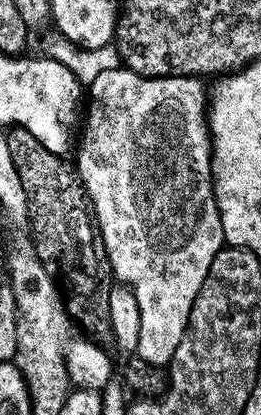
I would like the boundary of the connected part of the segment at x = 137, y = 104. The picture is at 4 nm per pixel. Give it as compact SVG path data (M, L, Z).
M117 67L118 69L106 69L95 72L92 80L94 82L88 85L88 105L90 101L90 110L85 110L84 124L80 129L80 141L82 137L82 146L78 149L78 159L76 158L76 166L80 179L86 185L87 195L90 197L90 202L93 205L93 220L96 222L97 236L100 238L103 247L106 249L106 255L111 263L111 271L113 276L117 278L121 284L127 285L129 289L136 295L136 307L140 307L140 339L138 340L138 347L136 354L140 359L147 360L150 364L161 365L163 367L169 366L172 355L176 355L176 347L180 347L180 339L184 339L184 331L188 327L188 319L190 318L190 312L192 311L192 303L196 299L196 295L200 291L200 287L204 283L204 279L208 275L208 267L212 267L212 259L216 259L216 255L224 248L224 238L222 236L222 216L218 210L218 204L214 198L214 172L210 166L210 126L208 124L208 93L202 90L202 85L197 76L193 77L141 77L138 73L133 73L132 70L125 67Z

